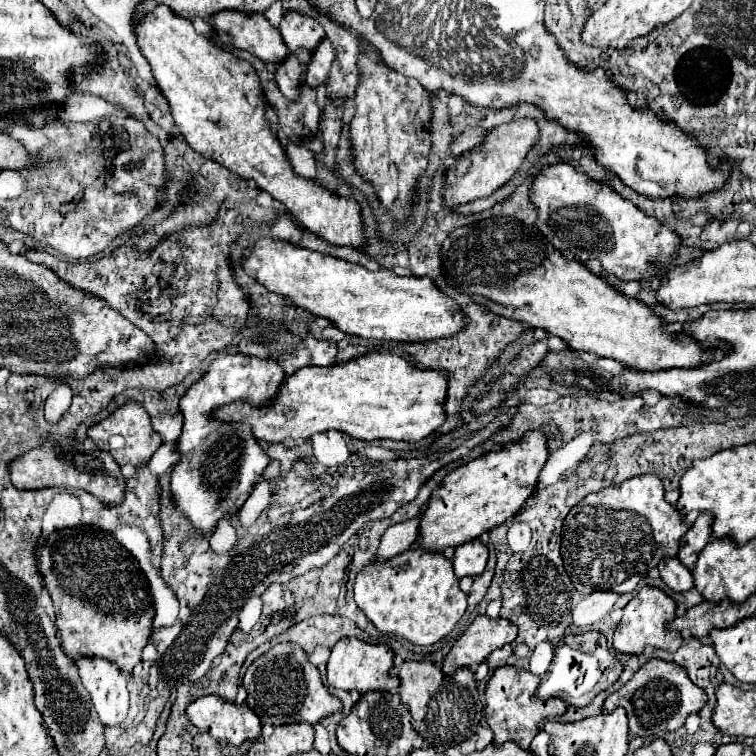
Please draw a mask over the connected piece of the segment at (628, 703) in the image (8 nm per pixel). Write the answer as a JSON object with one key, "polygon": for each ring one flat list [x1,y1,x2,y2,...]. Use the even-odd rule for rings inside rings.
{"polygon":[[650,658,632,678,626,682,620,690,610,694,606,698,606,708,614,710,622,706,628,712,628,724,630,724,630,736,656,736,658,732,678,730,686,716,692,712,698,712,706,704,706,694,700,690,686,674,684,668,680,668,674,662]]}

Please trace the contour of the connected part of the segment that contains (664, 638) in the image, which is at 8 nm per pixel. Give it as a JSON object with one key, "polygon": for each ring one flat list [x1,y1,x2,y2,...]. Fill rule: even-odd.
{"polygon":[[644,586,624,608,624,616,614,632,614,650,624,654,642,654,650,646,674,652,682,644,680,632,668,628,668,622,674,618,676,618,676,602,660,588]]}

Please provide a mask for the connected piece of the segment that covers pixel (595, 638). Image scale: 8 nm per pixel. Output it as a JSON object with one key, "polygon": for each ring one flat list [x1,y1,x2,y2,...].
{"polygon":[[592,630,584,634,570,634,558,642,552,664,548,672,542,676,536,694,538,698,558,696,572,706,588,706,592,698,598,692,610,688,620,678,620,674,622,674,622,662,616,658,616,654,610,652,606,636,602,632]]}

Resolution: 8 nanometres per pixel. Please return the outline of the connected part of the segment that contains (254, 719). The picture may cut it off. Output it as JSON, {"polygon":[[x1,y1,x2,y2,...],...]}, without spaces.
{"polygon":[[202,696,188,706,190,722,216,740,240,746,246,740,260,736,262,724,252,708,246,704,226,702,220,696]]}

